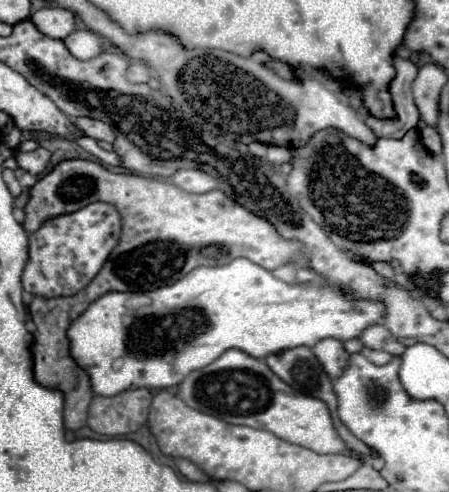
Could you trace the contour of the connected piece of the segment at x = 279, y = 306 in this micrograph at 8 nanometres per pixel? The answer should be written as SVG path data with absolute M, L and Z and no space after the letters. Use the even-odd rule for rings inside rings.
M237 258L237 260L233 260L231 264L225 264L225 266L215 266L215 268L203 268L201 266L201 268L195 268L187 276L183 276L179 282L169 284L169 286L161 286L161 288L155 288L155 290L149 290L149 292L107 292L101 298L97 298L79 318L75 318L71 322L71 326L67 328L67 340L71 344L71 350L69 350L71 358L77 362L79 368L83 368L89 374L93 392L99 394L99 396L115 396L115 394L119 394L123 390L129 390L129 388L169 388L169 386L177 386L179 380L183 380L183 376L187 376L187 372L193 372L195 368L205 368L207 364L215 362L229 348L239 348L239 350L247 352L249 356L265 358L269 354L289 350L289 348L297 348L297 346L309 346L311 348L323 338L337 338L337 340L345 342L345 340L357 338L367 326L375 324L383 316L383 312L385 312L385 308L379 302L347 300L341 294L339 288L329 286L329 284L325 284L325 286L309 286L309 288L305 288L301 284L287 284L283 280L277 280L269 270L259 268L257 264L251 264L249 260ZM159 342L165 342L165 352L159 352L159 346L157 346Z

